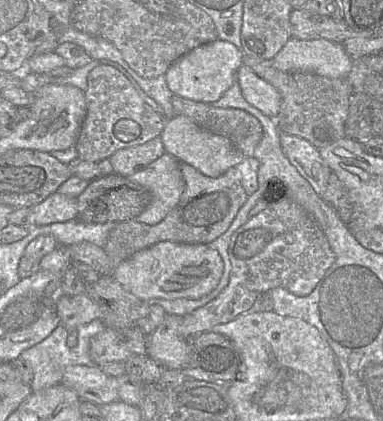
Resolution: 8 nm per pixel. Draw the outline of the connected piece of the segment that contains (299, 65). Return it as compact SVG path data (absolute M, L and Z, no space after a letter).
M291 37L272 63L282 72L306 72L329 78L347 78L352 69L352 60L343 45L327 39Z

